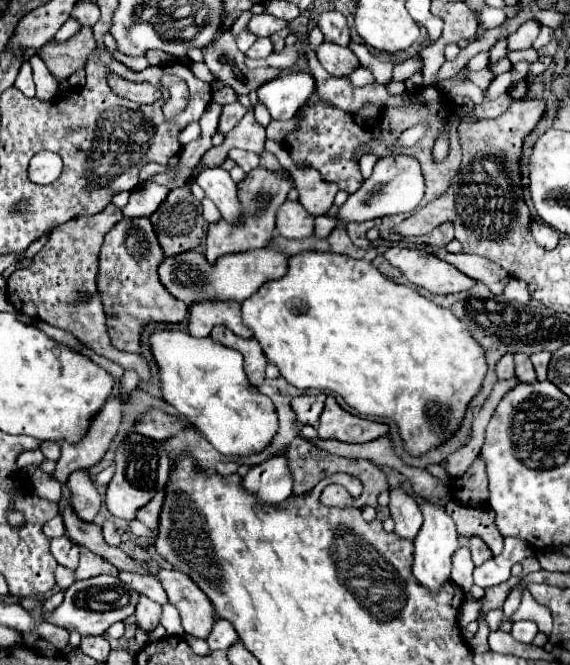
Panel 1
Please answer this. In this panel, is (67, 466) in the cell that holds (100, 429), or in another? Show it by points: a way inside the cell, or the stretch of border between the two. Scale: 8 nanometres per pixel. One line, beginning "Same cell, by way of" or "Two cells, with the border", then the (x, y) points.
Same cell, by way of (73, 465)

